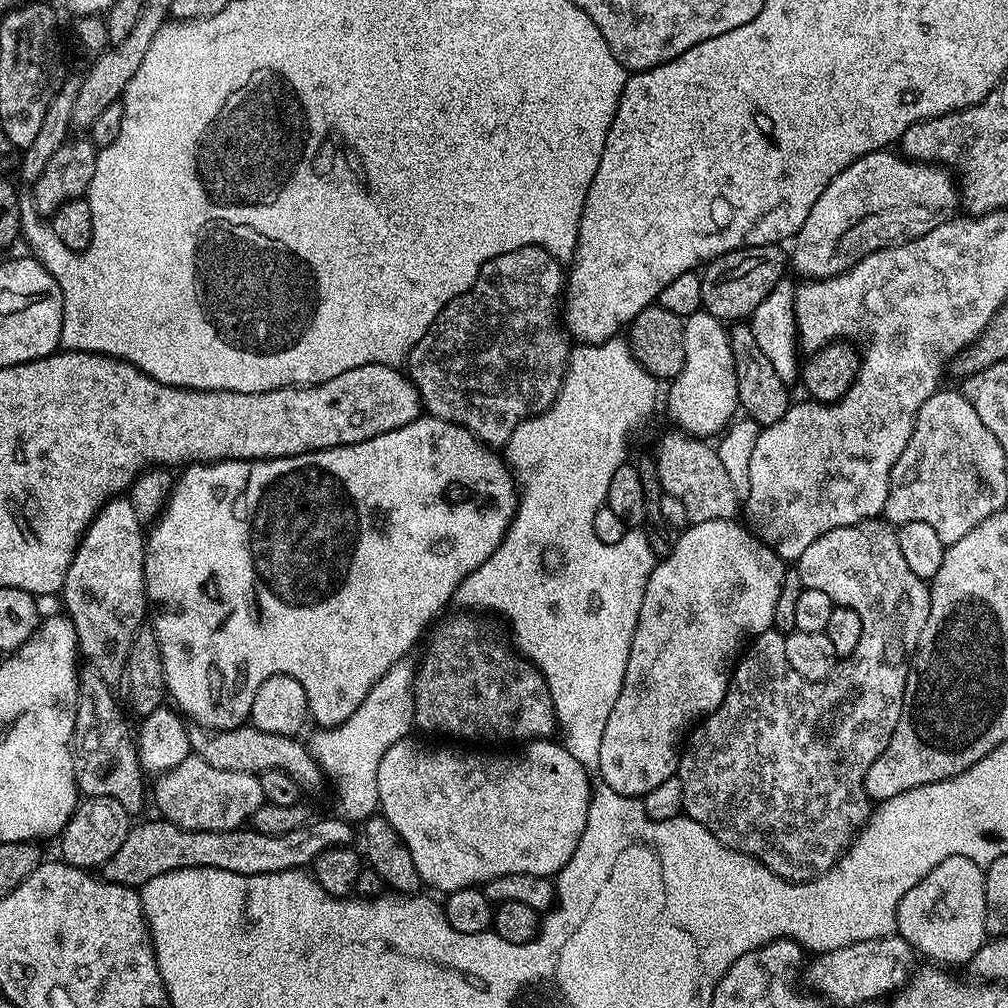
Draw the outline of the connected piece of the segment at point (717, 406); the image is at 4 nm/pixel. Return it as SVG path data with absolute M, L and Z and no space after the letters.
M701 310L684 320L684 337L686 362L676 379L671 381L668 412L679 431L687 432L689 436L712 438L712 435L723 433L738 412L738 382L728 328L718 318Z

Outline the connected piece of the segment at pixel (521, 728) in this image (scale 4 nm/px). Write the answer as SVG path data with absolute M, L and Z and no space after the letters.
M476 614L460 615L464 616L441 619L431 629L432 637L431 632L427 637L428 649L425 650L420 664L418 660L412 686L415 723L432 732L457 736L460 740L505 740L508 744L519 745L521 742L551 737L551 732L555 733L558 728L556 712L552 708L552 699L540 669L509 645L508 649L498 637L492 636L491 626L486 621L479 620L484 618Z

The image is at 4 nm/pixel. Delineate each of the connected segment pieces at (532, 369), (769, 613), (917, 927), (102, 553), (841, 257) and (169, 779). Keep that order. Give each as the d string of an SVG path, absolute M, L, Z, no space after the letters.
M538 245L522 246L513 252L507 252L501 256L495 256L478 274L474 286L463 292L458 298L454 298L434 318L430 330L422 334L422 338L412 347L406 361L406 375L413 386L418 390L423 411L429 416L437 416L451 424L462 426L470 430L481 442L489 446L507 445L510 434L522 423L536 416L556 401L556 396L564 384L564 373L568 371L568 357L570 355L570 337L562 323L562 297L566 287L566 272L561 261L555 260L550 253L542 250Z
M735 519L715 520L714 522L692 524L684 528L677 535L676 545L673 546L672 553L663 557L653 568L644 587L642 610L638 614L638 626L634 630L634 638L630 642L632 664L626 664L626 678L622 682L622 690L614 702L614 710L610 710L610 718L606 718L606 730L602 730L598 772L604 775L603 787L612 788L615 792L623 792L626 796L643 798L650 790L654 790L654 786L666 782L666 778L677 775L678 753L681 751L682 741L685 739L686 733L709 712L716 711L722 698L726 698L726 690L729 680L732 679L733 667L738 657L744 652L746 645L756 636L773 627L772 588L782 590L786 571L785 561L780 559L780 555L773 548L762 544L757 536L753 536L743 523L736 523Z
M951 856L946 862L938 862L926 878L922 878L898 902L896 911L896 932L921 957L929 956L929 961L940 966L952 966L948 964L967 965L974 958L978 949L986 943L984 923L986 922L986 890L984 878L986 872L981 865L976 864L965 856Z
M113 498L88 523L66 570L63 611L76 631L79 655L83 659L85 656L90 667L113 686L119 685L124 676L132 636L146 620L145 547L142 522L134 514L134 506L127 498Z
M881 150L858 158L850 166L846 166L842 174L835 176L830 186L822 190L818 202L810 206L806 222L794 237L792 252L790 248L791 267L793 264L804 278L824 280L827 276L836 276L848 268L853 268L859 260L865 260L879 248L916 240L957 215L958 184L947 167L909 160L907 156L893 152Z
M189 754L178 766L161 772L156 780L156 808L163 819L186 830L235 832L247 825L254 810L265 803L259 775L238 770L218 770L201 756Z

